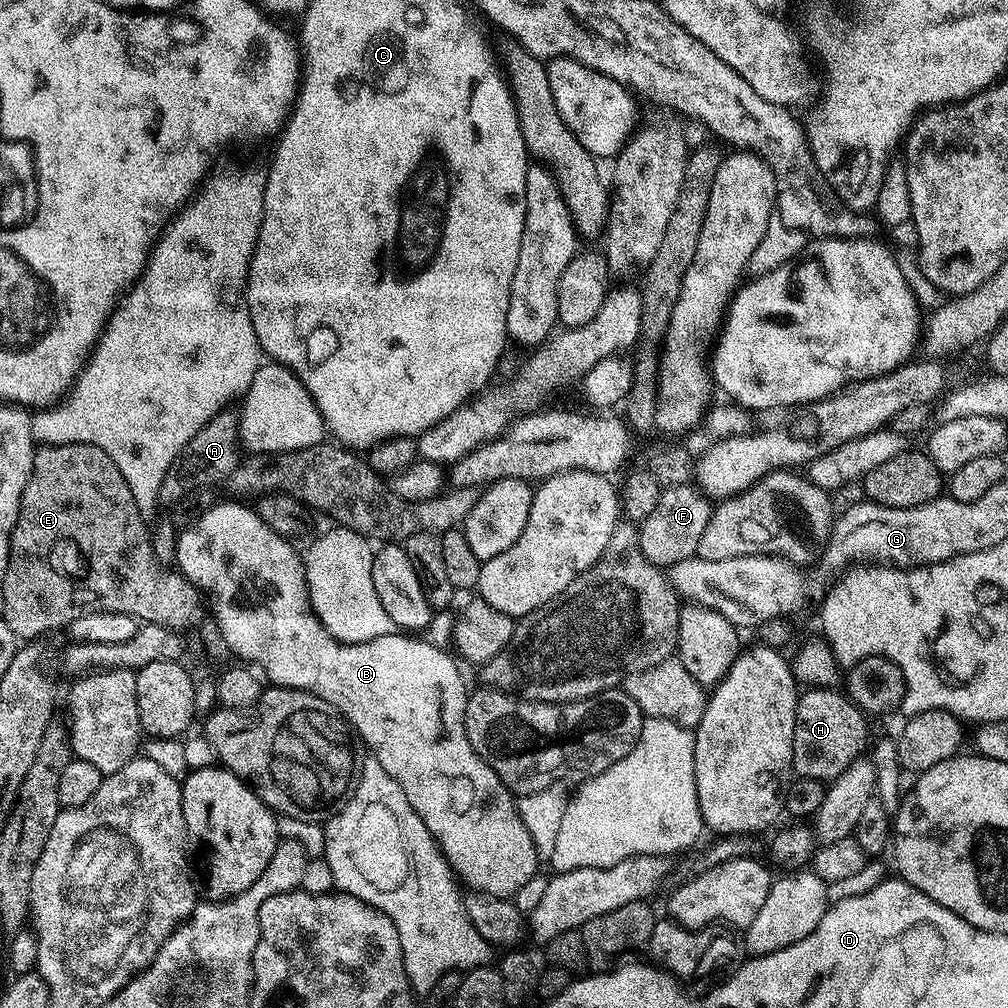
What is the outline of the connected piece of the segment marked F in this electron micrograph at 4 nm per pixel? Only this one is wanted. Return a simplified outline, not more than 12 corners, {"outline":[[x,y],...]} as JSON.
{"outline":[[692,484],[661,491],[640,545],[668,570],[696,556],[714,504]]}

